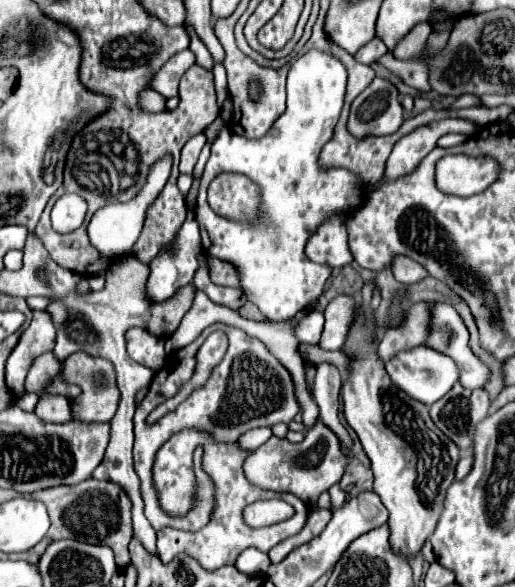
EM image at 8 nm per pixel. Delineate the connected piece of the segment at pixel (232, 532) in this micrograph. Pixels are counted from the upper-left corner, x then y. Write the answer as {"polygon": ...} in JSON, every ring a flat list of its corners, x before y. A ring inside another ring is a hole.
{"polygon":[[203,432,203,448,205,448,205,456,203,456,205,470,215,480,215,486,217,486,217,512,213,512,213,520,205,528,201,528,199,532,181,532,181,530,173,530,173,528,163,528,157,534,157,552,159,552,159,558,163,564,169,564,179,554,185,554,185,556,195,558,205,570,233,566,237,556,245,548,253,546,261,552,269,552,279,542,299,534,301,528,305,528,307,504,301,498,297,498,295,494,289,494,289,492,273,492,273,490,257,488,255,484,251,484,247,480,247,476,243,472,243,462,247,460,249,454,253,454,251,450,241,448,237,440,235,442,219,442,209,432],[269,498,281,498,281,500,289,502,295,508,295,514,289,520,267,526,267,528,245,526,245,520,243,520,245,506,249,506,257,500,269,500]]}

